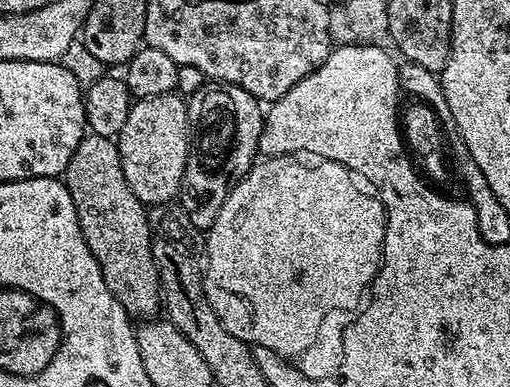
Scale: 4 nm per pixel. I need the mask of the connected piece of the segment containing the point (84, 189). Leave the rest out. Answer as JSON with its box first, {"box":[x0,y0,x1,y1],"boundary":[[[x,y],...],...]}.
{"box":[64,136,162,318],"boundary":[[[83,136],[76,154],[72,154],[72,162],[68,162],[64,183],[68,194],[72,194],[84,242],[88,242],[88,250],[102,267],[104,282],[108,282],[116,302],[124,306],[131,318],[157,317],[162,287],[152,254],[148,208],[132,192],[124,176],[117,143],[109,136]]]}

